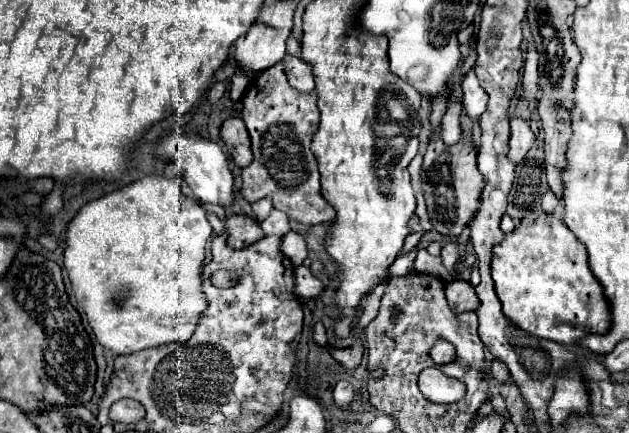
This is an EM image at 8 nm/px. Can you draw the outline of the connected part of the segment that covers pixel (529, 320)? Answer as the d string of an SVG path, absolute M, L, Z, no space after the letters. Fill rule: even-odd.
M523 217L521 225L493 247L491 275L503 313L531 335L577 347L585 335L611 329L611 303L591 273L587 249L557 217Z

